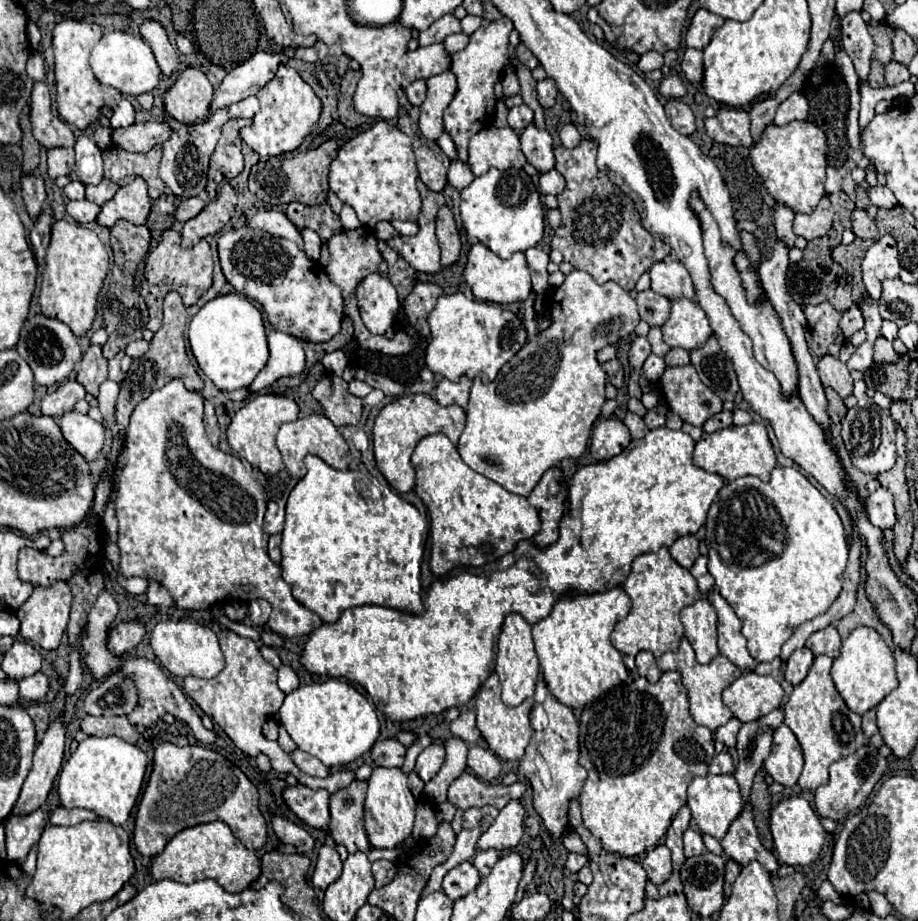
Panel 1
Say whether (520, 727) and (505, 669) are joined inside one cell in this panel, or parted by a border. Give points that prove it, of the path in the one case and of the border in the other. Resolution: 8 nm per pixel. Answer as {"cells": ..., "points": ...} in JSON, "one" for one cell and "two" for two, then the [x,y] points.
{"cells":"two","points":[[494,672],[499,677],[501,698],[506,705],[515,707],[526,699],[533,698]]}

